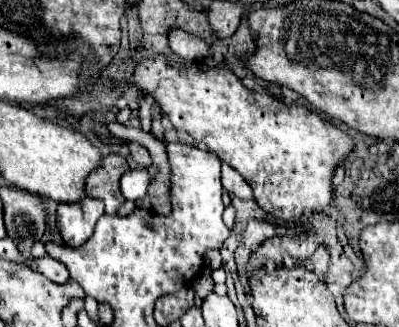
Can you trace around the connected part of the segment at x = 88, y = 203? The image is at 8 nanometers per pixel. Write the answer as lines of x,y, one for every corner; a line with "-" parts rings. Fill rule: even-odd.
91,197
79,199
75,203
59,203
57,225
63,241
71,247
83,245
93,235
95,223
103,213
103,201

